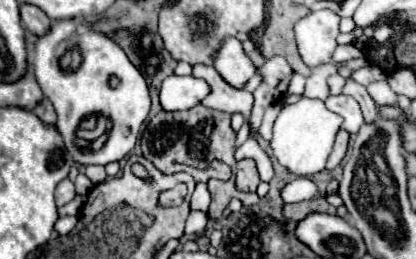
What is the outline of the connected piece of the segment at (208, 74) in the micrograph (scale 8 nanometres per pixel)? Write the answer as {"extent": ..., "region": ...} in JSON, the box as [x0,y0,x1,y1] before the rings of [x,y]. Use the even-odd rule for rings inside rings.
{"extent":[193,65,253,117],"region":[[[195,65],[193,67],[193,77],[205,79],[211,85],[211,93],[201,101],[205,107],[215,109],[215,111],[225,111],[225,113],[243,113],[249,117],[251,105],[253,105],[253,95],[249,91],[233,89],[223,81],[223,77],[207,65]]]}

